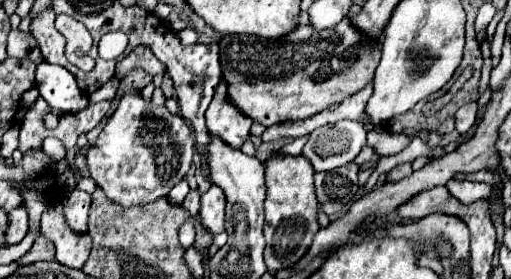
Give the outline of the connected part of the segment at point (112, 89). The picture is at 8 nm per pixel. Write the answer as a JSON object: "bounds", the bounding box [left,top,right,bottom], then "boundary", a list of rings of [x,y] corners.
{"bounds":[90,77,120,103],"boundary":[[[112,77],[106,85],[102,85],[98,91],[94,91],[94,93],[90,93],[90,103],[98,103],[98,101],[112,101],[114,99],[114,95],[116,95],[116,91],[118,91],[118,85],[120,85],[120,81],[116,79],[116,77]]]}

